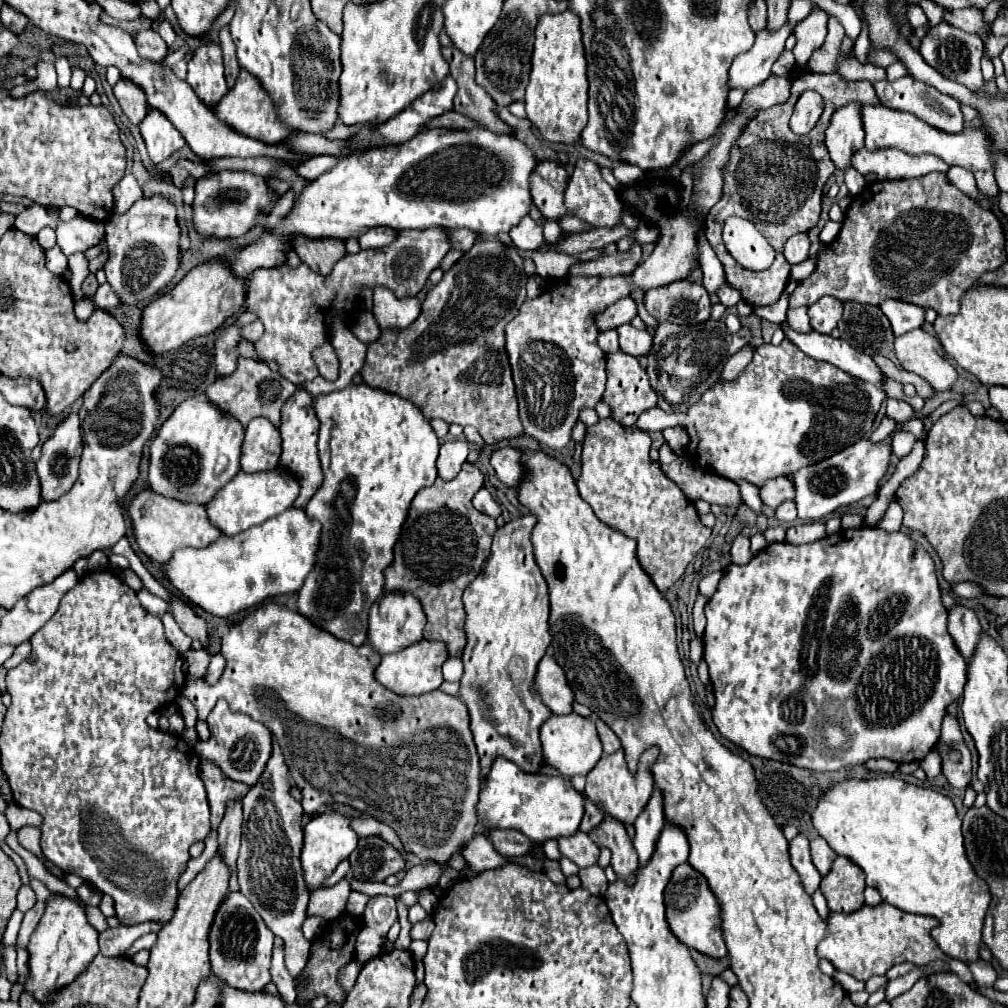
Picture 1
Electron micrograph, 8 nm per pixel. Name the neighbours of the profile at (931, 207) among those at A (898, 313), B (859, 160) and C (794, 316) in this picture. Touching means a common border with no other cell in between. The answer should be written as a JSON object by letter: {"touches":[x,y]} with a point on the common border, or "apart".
{"A":{"touches":[902,300]},"B":{"touches":[912,177]},"C":{"touches":[798,306]}}

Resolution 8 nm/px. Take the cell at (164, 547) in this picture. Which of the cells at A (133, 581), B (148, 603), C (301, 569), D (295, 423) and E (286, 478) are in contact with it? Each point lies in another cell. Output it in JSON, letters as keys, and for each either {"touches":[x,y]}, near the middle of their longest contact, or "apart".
{"A":"apart","B":"apart","C":{"touches":[193,548]},"D":"apart","E":{"touches":[212,522]}}

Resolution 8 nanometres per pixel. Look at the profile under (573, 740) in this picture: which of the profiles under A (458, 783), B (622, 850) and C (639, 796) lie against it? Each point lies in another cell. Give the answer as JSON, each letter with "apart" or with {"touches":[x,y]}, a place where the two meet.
{"A":"apart","B":"apart","C":{"touches":[595,764]}}

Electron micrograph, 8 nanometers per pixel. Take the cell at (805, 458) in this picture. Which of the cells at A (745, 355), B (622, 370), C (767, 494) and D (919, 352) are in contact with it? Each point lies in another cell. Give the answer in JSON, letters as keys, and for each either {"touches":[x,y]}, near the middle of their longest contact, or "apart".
{"A":{"touches":[743,369]},"B":{"touches":[642,412]},"C":{"touches":[773,478]},"D":"apart"}

